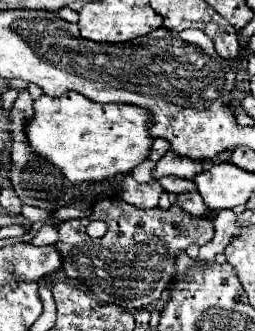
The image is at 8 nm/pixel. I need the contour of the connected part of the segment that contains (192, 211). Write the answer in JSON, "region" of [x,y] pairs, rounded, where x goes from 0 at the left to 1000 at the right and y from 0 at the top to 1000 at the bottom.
{"region":[[[753,580],[745,604],[690,604],[690,616],[714,634],[729,634],[753,659],[824,659],[831,653],[831,640],[808,628],[808,616],[776,580]]]}

